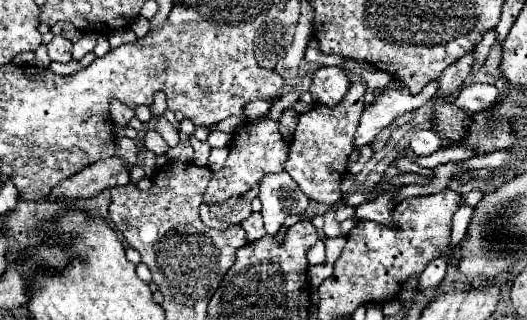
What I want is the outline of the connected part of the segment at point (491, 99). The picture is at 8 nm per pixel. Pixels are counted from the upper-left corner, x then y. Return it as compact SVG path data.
M471 83L459 89L457 97L451 99L451 103L463 111L487 111L493 103L499 99L498 89L494 85Z

